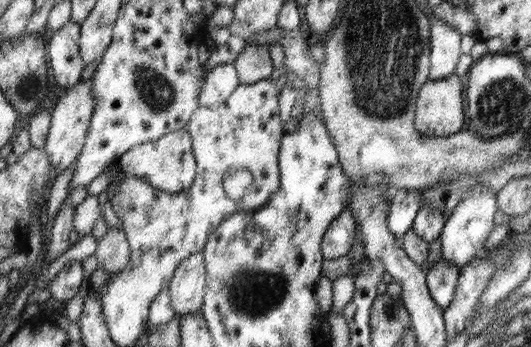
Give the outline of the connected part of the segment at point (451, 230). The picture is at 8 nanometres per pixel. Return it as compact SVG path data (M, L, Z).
M479 185L475 188L472 188L464 196L464 199L461 199L461 202L453 209L451 216L446 219L444 227L440 235L441 241L441 250L442 250L442 259L445 259L447 262L457 265L458 268L463 265L469 264L473 261L475 257L483 254L483 244L487 241L489 235L494 229L493 214L498 210L498 199L497 194L495 194L489 187L485 185Z

